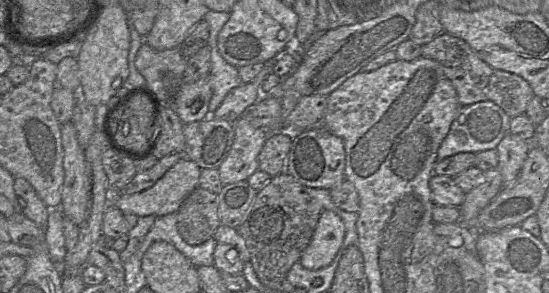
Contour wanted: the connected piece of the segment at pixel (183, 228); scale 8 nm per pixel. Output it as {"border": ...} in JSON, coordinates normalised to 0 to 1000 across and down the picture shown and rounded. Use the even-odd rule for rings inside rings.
{"border":[[[359,638],[322,720],[322,782],[337,826],[362,836],[388,809],[399,775],[397,666]]]}

